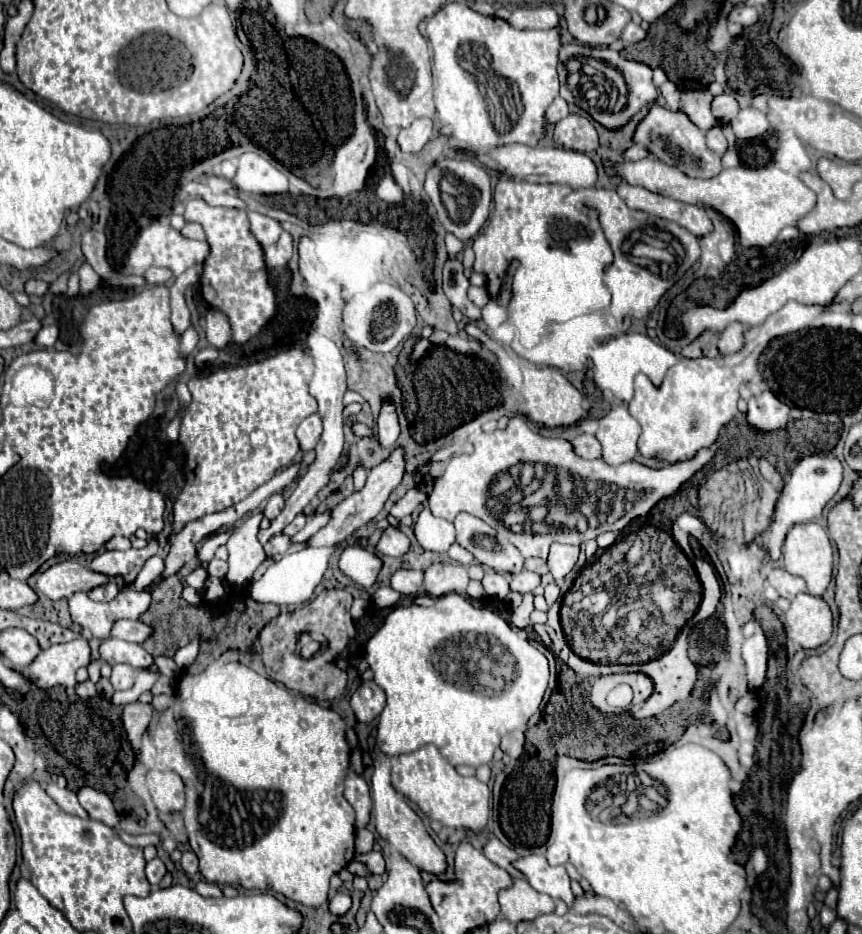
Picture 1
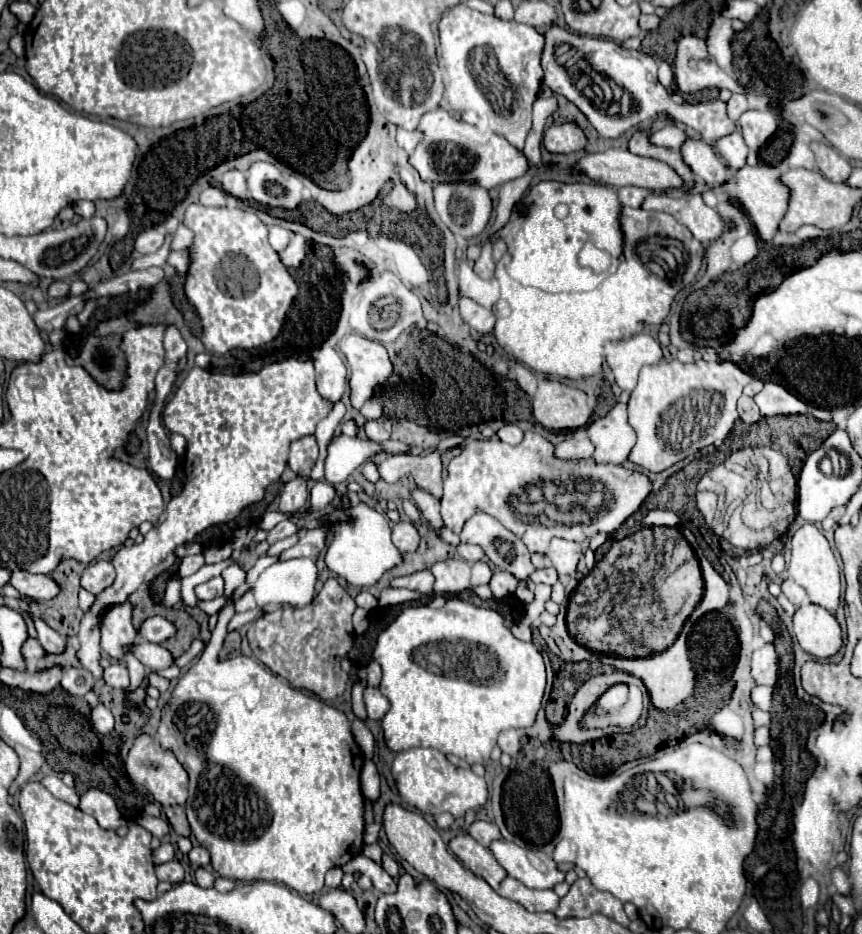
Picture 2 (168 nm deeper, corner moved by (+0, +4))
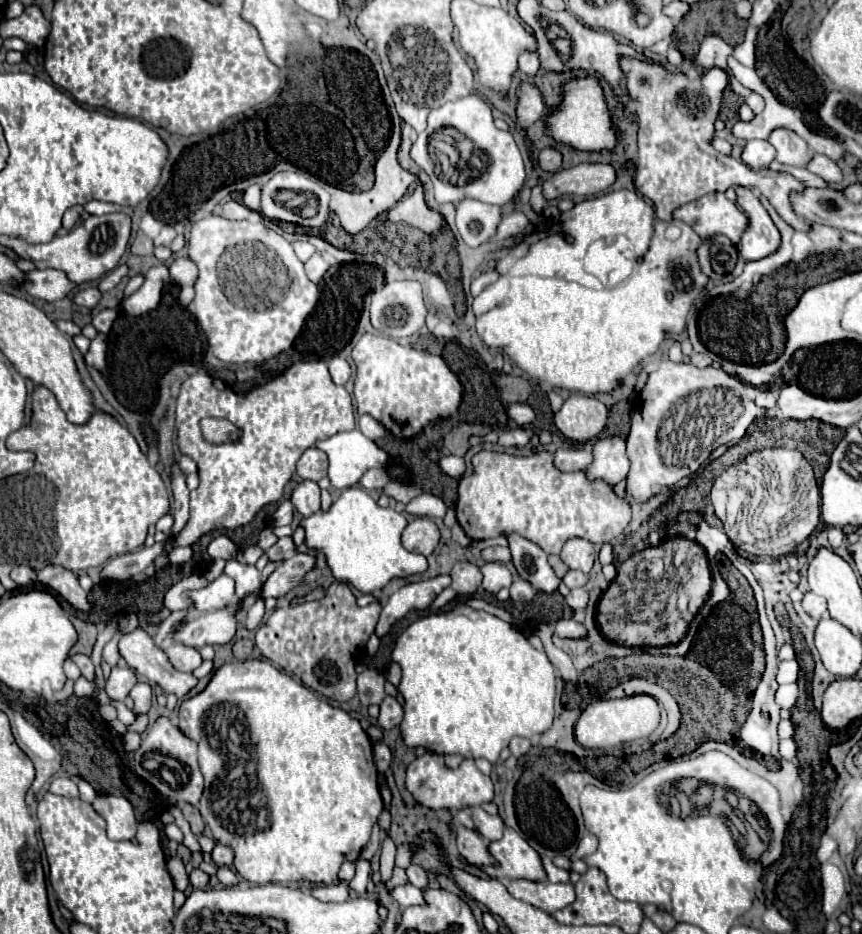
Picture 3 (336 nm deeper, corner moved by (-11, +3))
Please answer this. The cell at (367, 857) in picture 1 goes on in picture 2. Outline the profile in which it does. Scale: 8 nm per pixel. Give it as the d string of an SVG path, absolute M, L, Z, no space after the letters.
M388 854L382 856L382 868L384 868L384 870L386 870L394 880L400 878L400 864L398 864L392 856L388 856Z

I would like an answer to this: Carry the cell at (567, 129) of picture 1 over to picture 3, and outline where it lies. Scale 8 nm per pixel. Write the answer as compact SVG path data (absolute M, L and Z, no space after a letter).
M545 147L539 153L539 167L543 171L557 171L561 167L561 161L563 161L563 155L557 147Z

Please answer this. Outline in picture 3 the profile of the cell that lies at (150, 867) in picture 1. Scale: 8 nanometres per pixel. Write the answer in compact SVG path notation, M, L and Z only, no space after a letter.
M193 869L193 871L189 873L189 883L191 883L193 887L197 887L197 889L205 889L205 885L209 883L209 875L203 873L201 869Z

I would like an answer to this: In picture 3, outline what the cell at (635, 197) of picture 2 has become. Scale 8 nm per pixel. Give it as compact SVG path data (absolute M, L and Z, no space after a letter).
M623 59L623 71L639 117L635 189L653 201L657 219L671 219L671 211L675 207L695 201L709 191L725 191L733 185L753 185L793 229L811 231L811 223L797 215L791 203L791 195L801 195L805 191L805 185L799 179L781 171L749 169L745 163L735 161L731 155L723 155L709 145L709 139L713 137L713 123L721 105L721 93L727 87L727 73L723 69L707 71L705 79L689 81L683 73L671 73L653 63Z

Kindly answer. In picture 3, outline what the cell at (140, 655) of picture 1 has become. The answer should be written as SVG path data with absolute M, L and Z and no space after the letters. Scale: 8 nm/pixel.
M171 643L163 649L171 661L171 665L177 669L177 671L185 671L185 673L191 673L193 669L197 669L201 665L201 655L197 649L193 647L187 647L183 643Z

